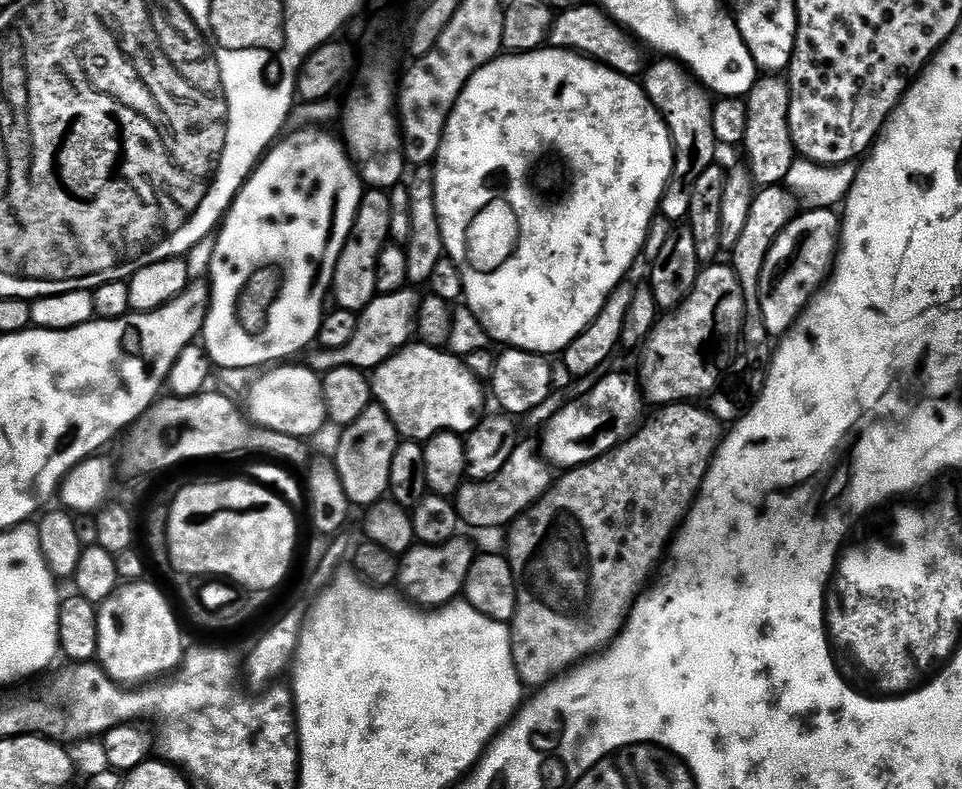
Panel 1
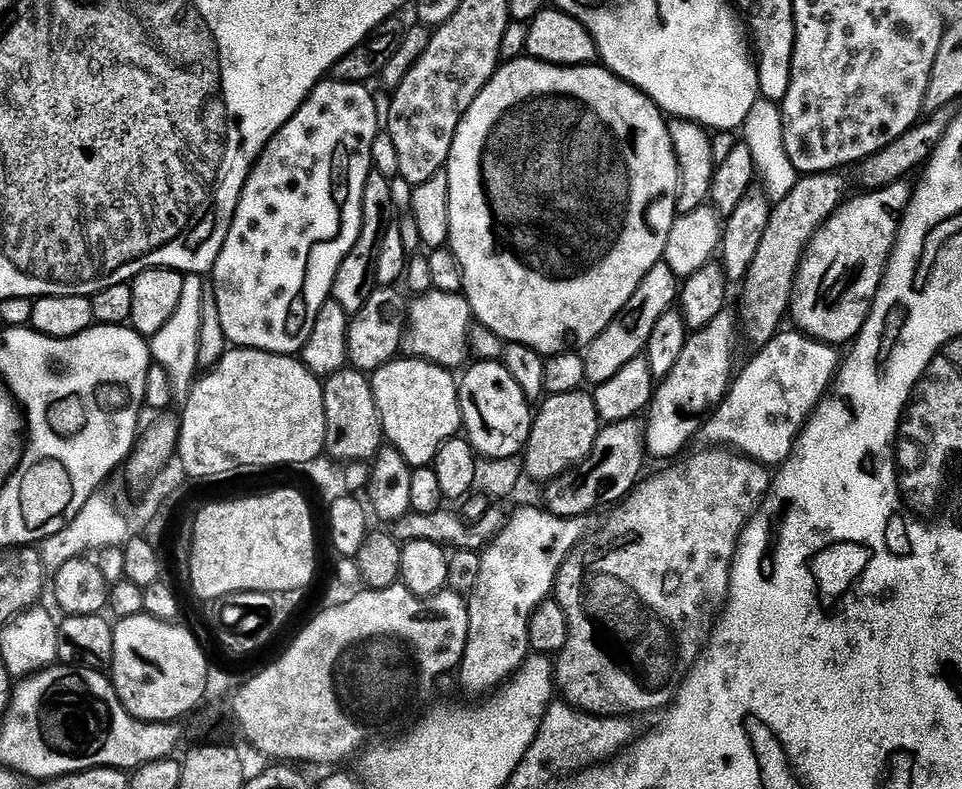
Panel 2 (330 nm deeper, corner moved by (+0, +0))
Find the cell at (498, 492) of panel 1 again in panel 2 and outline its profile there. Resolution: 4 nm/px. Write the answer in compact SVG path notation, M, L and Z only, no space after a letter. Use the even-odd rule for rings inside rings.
M636 418L604 424L590 446L590 454L586 454L582 463L575 464L569 472L563 472L558 478L547 481L545 488L548 489L544 492L543 501L547 511L555 516L588 516L603 500L616 502L626 496L642 476L640 471L646 461L644 429L645 425Z

